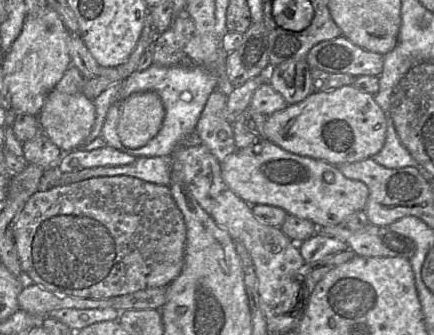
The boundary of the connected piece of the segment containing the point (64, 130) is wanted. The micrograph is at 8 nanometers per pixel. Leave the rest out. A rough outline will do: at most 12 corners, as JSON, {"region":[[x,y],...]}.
{"region":[[53,89],[38,115],[63,152],[84,146],[95,105]]}

